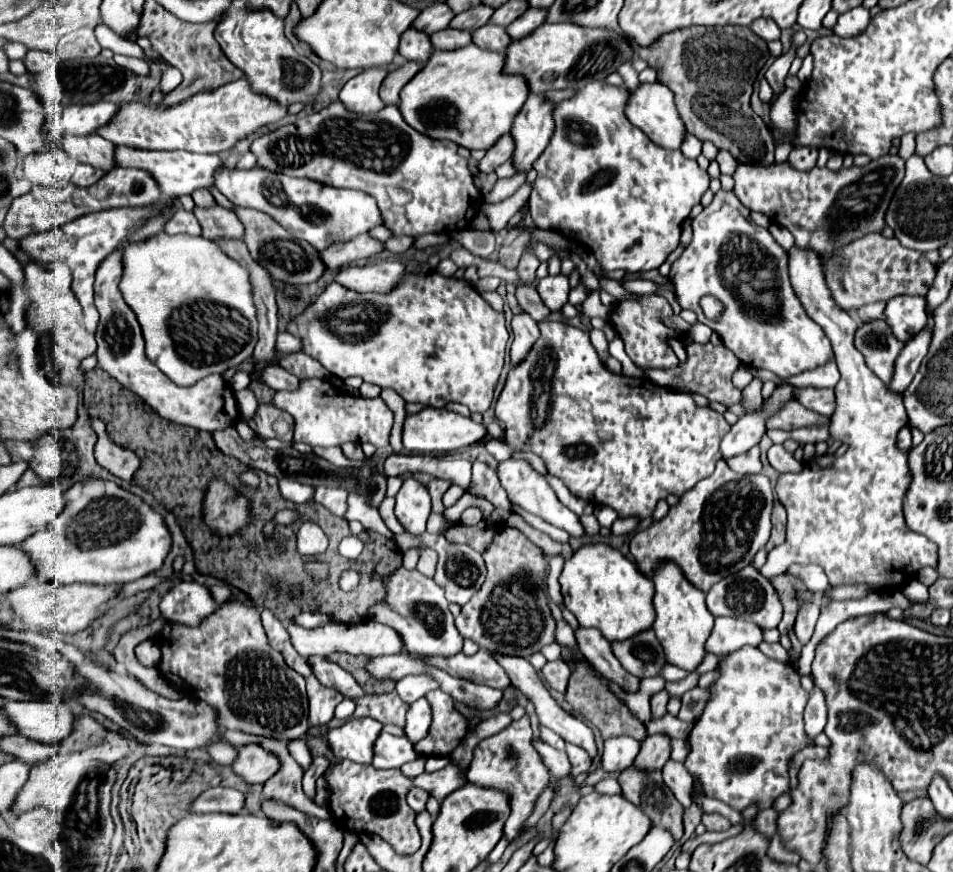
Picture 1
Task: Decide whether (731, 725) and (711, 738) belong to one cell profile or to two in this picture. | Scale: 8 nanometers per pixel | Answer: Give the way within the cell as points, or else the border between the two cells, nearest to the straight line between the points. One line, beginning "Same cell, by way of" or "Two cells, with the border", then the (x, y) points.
Same cell, by way of (720, 729)

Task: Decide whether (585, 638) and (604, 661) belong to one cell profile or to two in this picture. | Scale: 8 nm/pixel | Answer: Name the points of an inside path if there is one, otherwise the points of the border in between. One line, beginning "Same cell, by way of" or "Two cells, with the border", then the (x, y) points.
Same cell, by way of (602, 662)

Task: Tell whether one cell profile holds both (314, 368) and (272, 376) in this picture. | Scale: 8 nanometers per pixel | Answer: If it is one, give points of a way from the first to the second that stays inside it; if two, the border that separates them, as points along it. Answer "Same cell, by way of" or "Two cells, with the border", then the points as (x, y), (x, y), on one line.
Two cells, with the border (278, 364), (283, 369), (286, 369), (287, 371), (293, 373), (293, 375), (296, 375), (301, 380)

